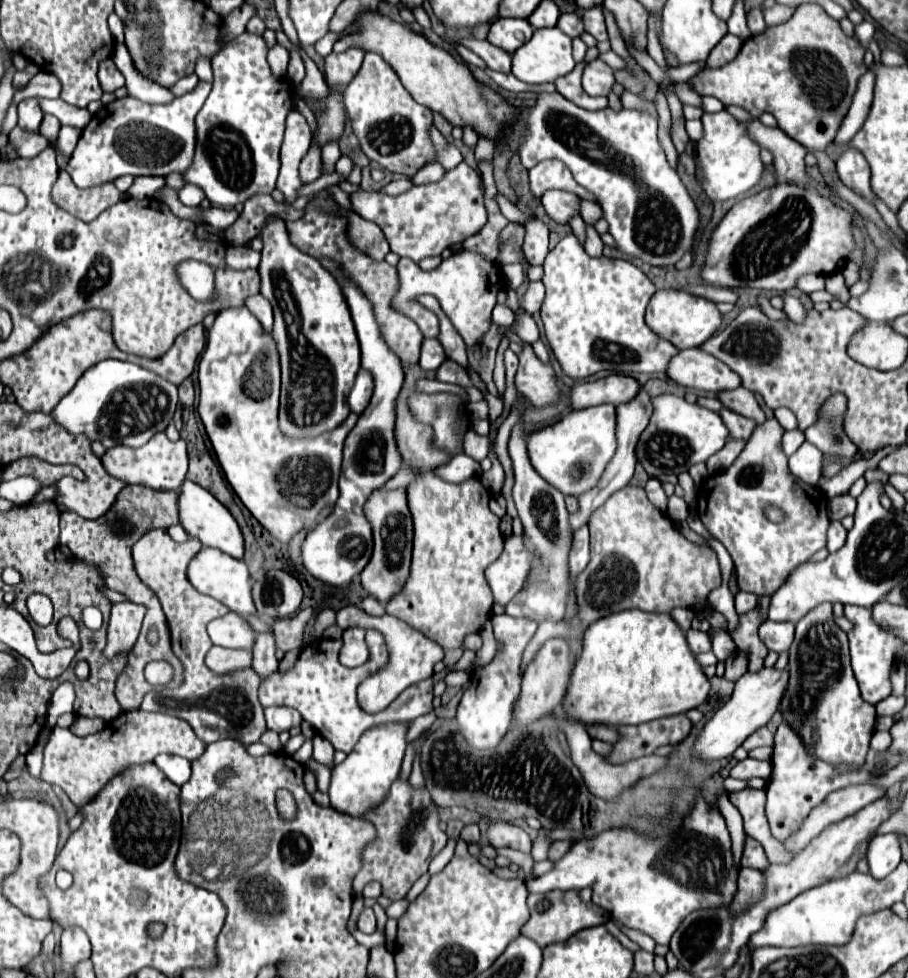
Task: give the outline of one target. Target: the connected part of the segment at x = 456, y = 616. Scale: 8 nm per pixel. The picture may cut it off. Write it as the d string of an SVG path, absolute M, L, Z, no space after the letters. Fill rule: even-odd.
M419 365L409 367L401 395L397 399L397 445L403 459L417 467L421 475L407 485L409 509L415 525L411 573L401 593L393 595L385 609L389 615L409 623L441 647L455 649L463 645L465 635L477 633L489 619L493 593L489 593L485 569L501 555L505 537L499 531L499 517L489 509L491 493L481 485L479 479L455 485L439 479L433 473L433 469L445 463L449 455L429 443L433 429L429 425L417 423L409 413L407 397L415 391L413 385L421 377L435 379L435 371L423 371Z

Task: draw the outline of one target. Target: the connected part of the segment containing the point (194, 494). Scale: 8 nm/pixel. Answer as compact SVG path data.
M185 481L179 493L179 523L187 531L187 535L197 537L205 547L215 547L235 559L243 559L243 535L239 531L237 521L229 513L225 505L221 505L207 489L199 487L193 481Z

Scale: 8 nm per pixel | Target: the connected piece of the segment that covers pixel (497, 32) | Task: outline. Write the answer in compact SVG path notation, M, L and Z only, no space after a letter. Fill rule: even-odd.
M497 19L491 23L487 41L491 45L497 45L499 49L505 49L507 53L513 53L525 41L529 41L531 35L533 27L527 19Z

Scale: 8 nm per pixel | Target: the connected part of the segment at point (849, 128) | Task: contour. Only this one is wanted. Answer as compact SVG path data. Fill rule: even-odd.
M867 71L861 79L859 79L859 87L857 93L853 97L853 103L849 107L849 113L845 115L835 141L837 143L845 143L849 141L865 123L869 109L871 109L871 97L873 97L873 73Z

